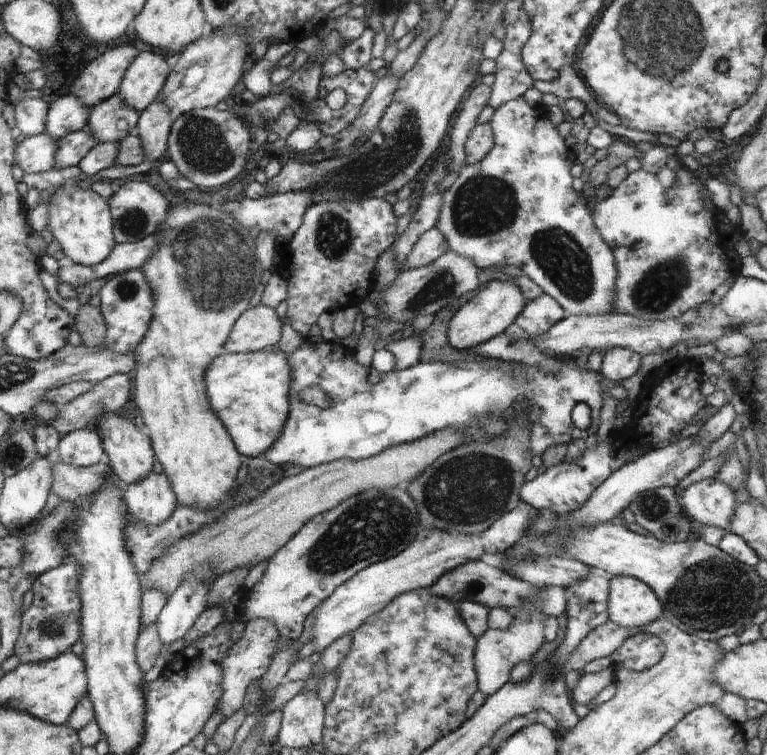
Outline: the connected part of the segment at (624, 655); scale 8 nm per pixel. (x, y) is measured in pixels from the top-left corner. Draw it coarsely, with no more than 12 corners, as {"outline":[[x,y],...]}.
{"outline":[[650,633],[628,637],[610,655],[615,670],[645,671],[665,654]]}

